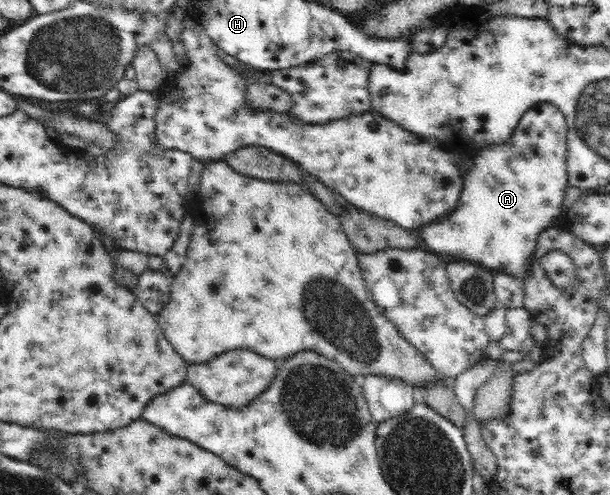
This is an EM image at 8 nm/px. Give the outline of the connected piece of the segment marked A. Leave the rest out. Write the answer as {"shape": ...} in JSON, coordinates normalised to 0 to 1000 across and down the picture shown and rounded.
{"shape":[[[879,210],[875,218],[869,218],[859,238],[852,242],[849,259],[843,263],[836,287],[826,287],[826,291],[803,291],[803,295],[793,295],[787,303],[780,303],[777,311],[764,313],[764,321],[770,321],[770,343],[764,352],[757,352],[759,360],[759,380],[751,400],[751,412],[748,420],[741,424],[728,440],[718,440],[705,453],[690,459],[690,489],[693,501],[698,505],[716,511],[716,513],[734,513],[744,517],[748,525],[769,527],[770,531],[787,531],[793,539],[802,541],[807,549],[815,552],[830,552],[846,560],[846,564],[859,564],[864,547],[867,545],[866,537],[870,533],[870,525],[875,515],[875,505],[879,505],[879,489],[882,487],[882,473],[890,469],[892,463],[897,463],[903,457],[905,444],[911,440],[921,426],[921,404],[925,404],[925,392],[928,378],[933,374],[931,364],[931,345],[928,339],[930,333],[930,267],[928,267],[928,242],[925,242],[925,232],[920,222],[915,222],[911,214],[905,210]]]}

